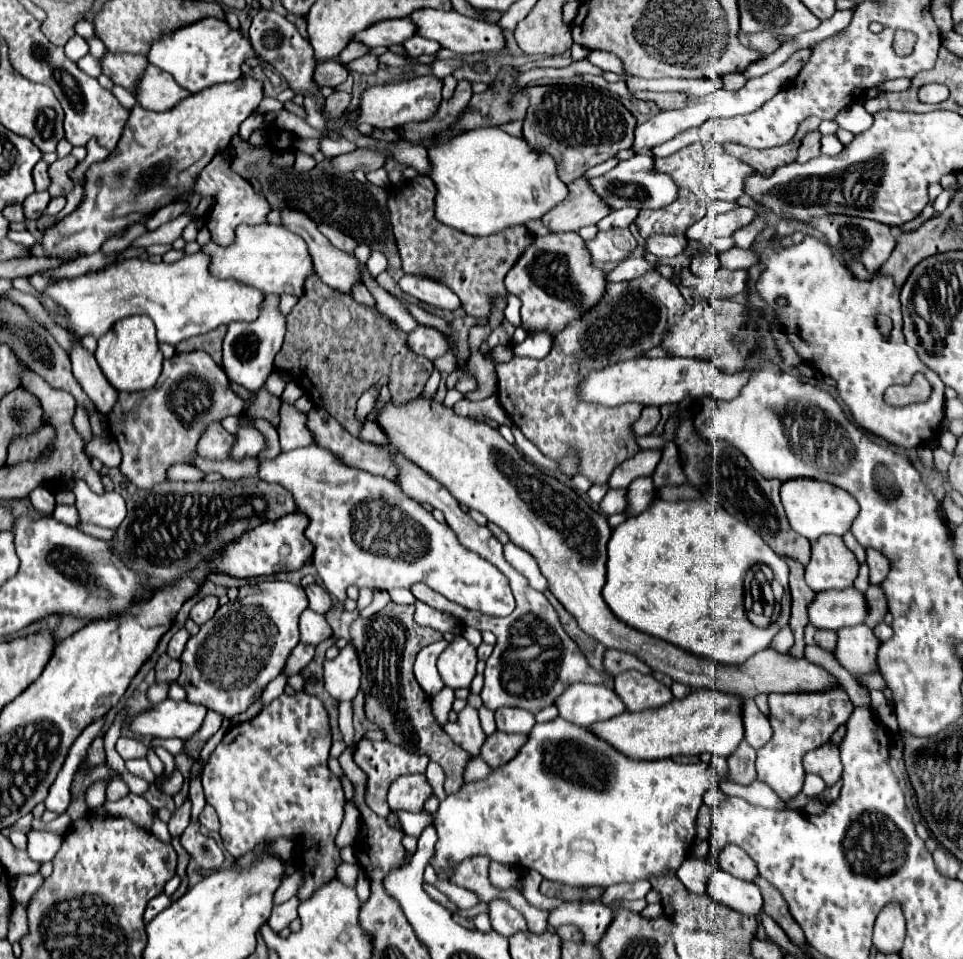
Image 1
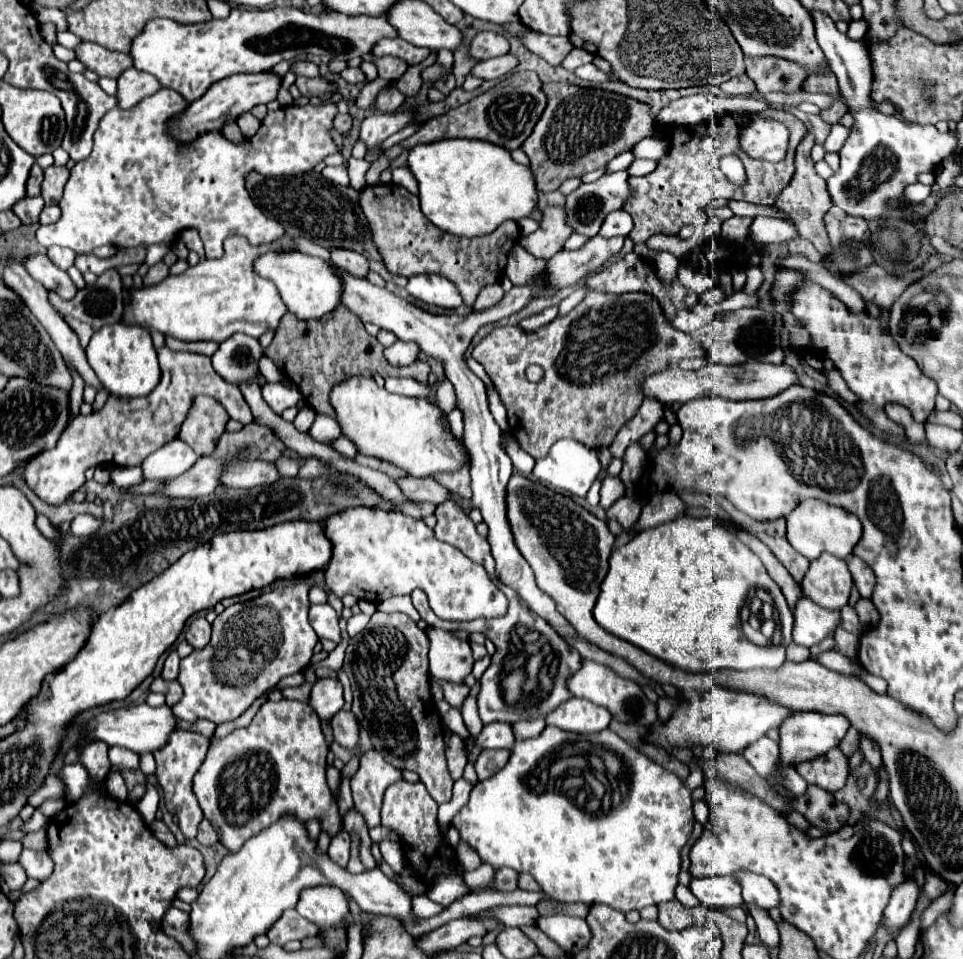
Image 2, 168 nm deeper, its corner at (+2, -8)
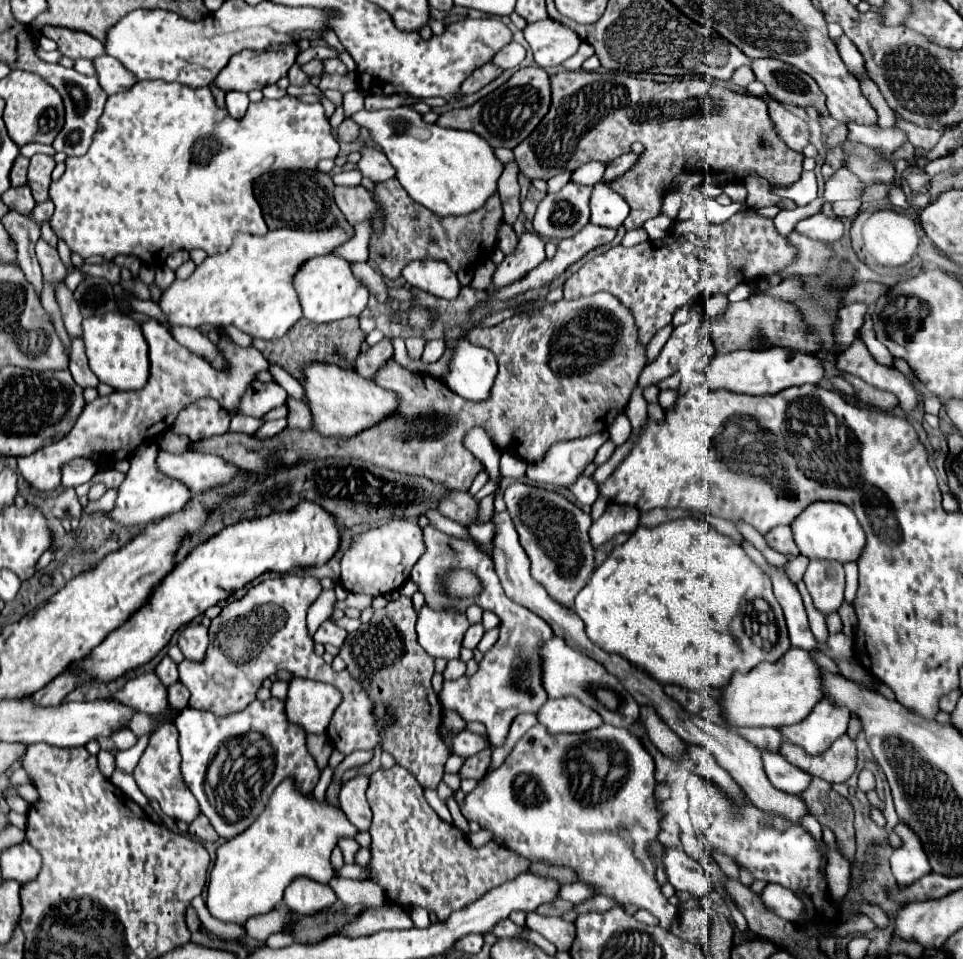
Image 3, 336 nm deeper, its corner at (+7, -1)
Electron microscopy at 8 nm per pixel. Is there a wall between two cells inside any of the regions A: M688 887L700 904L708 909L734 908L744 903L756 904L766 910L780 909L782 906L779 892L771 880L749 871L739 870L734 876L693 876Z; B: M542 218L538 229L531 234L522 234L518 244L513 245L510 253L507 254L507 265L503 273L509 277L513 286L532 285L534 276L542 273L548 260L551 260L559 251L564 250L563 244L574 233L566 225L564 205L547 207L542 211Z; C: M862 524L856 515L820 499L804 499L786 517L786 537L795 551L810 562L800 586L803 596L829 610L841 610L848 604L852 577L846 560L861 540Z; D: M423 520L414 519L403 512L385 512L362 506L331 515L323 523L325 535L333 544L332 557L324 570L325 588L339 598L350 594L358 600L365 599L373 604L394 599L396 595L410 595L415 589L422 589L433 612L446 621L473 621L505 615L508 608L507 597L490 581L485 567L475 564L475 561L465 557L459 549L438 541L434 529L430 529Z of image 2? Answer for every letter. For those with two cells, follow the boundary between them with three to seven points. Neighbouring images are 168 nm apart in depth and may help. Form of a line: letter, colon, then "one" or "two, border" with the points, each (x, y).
A: two, border (733, 876), (737, 879), (741, 890), (741, 898), (744, 902)
B: two, border (518, 244), (531, 254), (547, 260)
C: two, border (845, 560), (830, 552), (823, 552), (810, 562)
D: one

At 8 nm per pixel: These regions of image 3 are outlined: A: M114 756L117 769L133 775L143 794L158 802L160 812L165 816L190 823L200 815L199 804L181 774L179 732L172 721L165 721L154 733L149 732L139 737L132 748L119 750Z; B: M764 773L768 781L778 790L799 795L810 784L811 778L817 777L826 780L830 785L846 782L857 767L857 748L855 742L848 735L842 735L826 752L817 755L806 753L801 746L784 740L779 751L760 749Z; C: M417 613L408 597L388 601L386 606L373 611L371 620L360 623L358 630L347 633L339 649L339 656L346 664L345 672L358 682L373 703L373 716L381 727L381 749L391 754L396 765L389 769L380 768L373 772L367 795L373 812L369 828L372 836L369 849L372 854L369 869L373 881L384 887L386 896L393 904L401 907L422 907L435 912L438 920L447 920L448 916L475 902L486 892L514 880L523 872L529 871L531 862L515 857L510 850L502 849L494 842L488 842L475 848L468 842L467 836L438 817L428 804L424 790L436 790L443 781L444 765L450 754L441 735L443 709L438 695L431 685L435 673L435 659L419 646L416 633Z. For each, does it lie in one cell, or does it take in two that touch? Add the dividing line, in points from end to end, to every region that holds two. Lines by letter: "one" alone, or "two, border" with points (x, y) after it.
A: two, border (152, 733), (141, 754), (132, 774)
B: two, border (779, 750), (791, 763), (812, 777)
C: two, border (396, 764), (398, 763), (404, 767), (424, 789)

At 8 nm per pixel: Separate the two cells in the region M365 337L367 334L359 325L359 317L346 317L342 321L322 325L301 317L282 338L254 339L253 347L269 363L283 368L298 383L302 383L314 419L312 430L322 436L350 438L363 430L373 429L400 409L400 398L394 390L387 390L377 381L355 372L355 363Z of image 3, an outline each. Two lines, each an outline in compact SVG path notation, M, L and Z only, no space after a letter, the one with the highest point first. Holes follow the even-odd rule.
M301 317L286 335L275 340L254 339L253 347L262 353L269 363L278 365L295 378L298 383L306 380L305 366L311 363L336 364L340 368L355 369L356 360L361 354L362 342L367 334L359 325L359 317L346 317L342 321L317 325Z
M311 363L305 366L306 380L302 383L309 402L309 407L314 419L312 430L322 436L333 438L350 438L363 430L373 429L374 426L393 417L400 409L400 398L394 390L387 390L386 387L379 386L377 381L364 378L357 374L355 369L349 370L340 368L336 364Z

